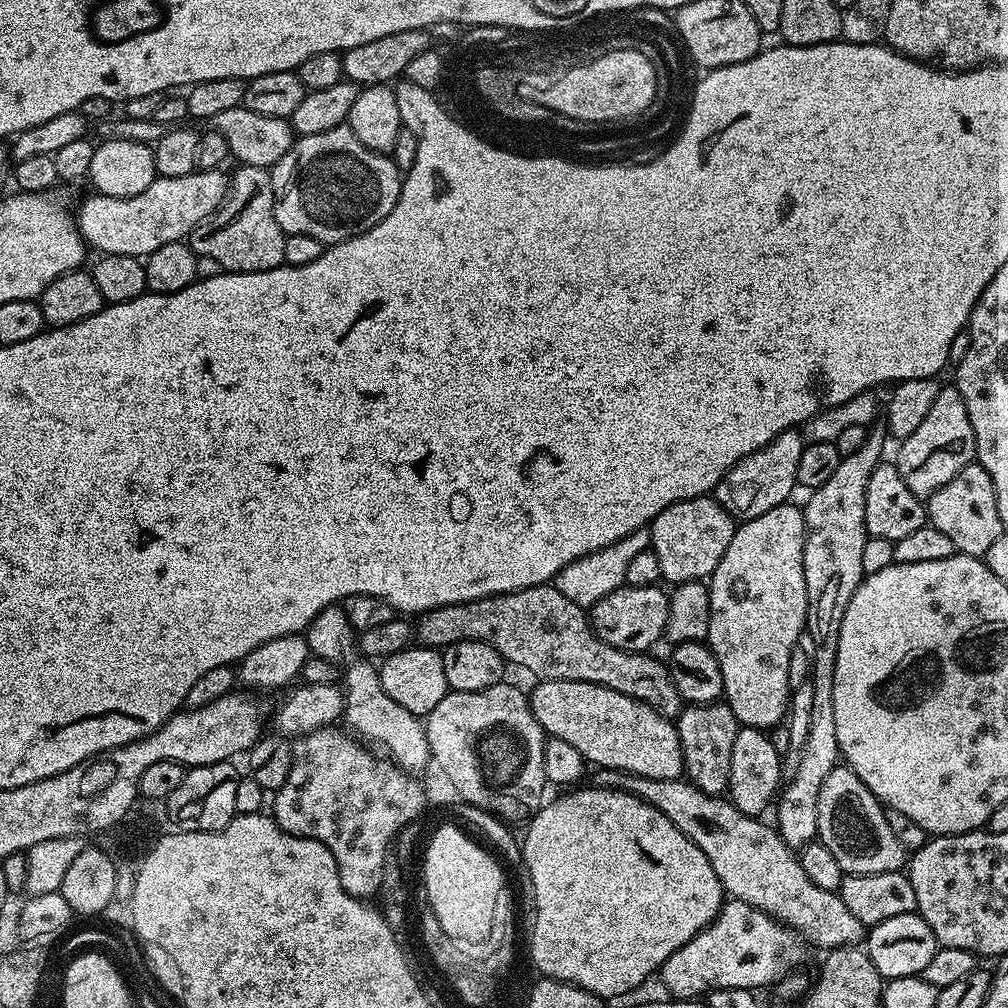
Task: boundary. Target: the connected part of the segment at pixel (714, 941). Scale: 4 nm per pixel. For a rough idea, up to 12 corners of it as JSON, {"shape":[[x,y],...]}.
{"shape":[[729,899],[660,967],[669,997],[775,985],[806,940]]}

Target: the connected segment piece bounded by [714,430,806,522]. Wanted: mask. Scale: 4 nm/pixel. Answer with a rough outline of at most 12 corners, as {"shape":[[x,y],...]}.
{"shape":[[799,431],[743,458],[714,498],[743,522],[797,491]]}

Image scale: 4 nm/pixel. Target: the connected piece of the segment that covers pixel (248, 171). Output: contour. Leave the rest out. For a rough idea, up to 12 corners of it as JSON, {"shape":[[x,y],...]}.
{"shape":[[239,165],[192,231],[225,272],[284,264],[269,169]]}

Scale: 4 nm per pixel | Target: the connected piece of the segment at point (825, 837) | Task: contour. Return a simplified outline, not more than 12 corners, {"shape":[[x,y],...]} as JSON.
{"shape":[[847,766],[818,794],[819,843],[846,874],[899,872],[906,849]]}

